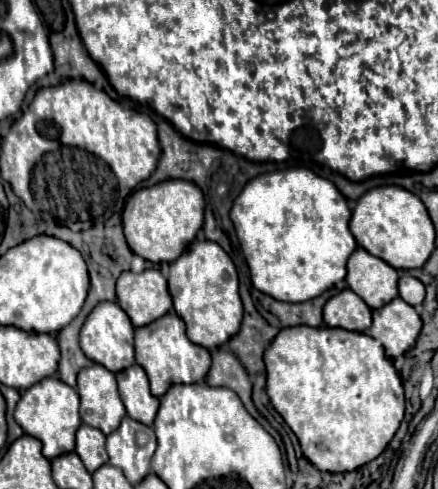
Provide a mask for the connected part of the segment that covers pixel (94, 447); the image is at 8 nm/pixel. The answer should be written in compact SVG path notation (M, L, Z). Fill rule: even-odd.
M82 424L76 432L76 454L82 458L88 472L94 472L108 462L106 436L88 424Z

